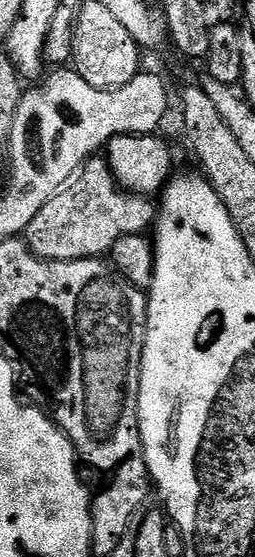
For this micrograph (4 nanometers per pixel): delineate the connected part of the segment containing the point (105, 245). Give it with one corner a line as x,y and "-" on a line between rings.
94,157
87,162
86,166
82,168
80,174
69,185
62,188
58,194
54,195
48,201
48,205
44,205
44,209
40,209
40,213
36,217
32,217
32,221
26,227
24,238
26,244
30,247
30,252
34,255
39,255
43,261
53,261
55,263
71,263
74,259
97,259
105,256
116,245
116,241
120,237
128,237
129,235
146,235
147,232
153,228
156,222
156,207
149,198
141,195
135,195
129,191
119,189
114,182
114,175
110,171
110,165
105,158

